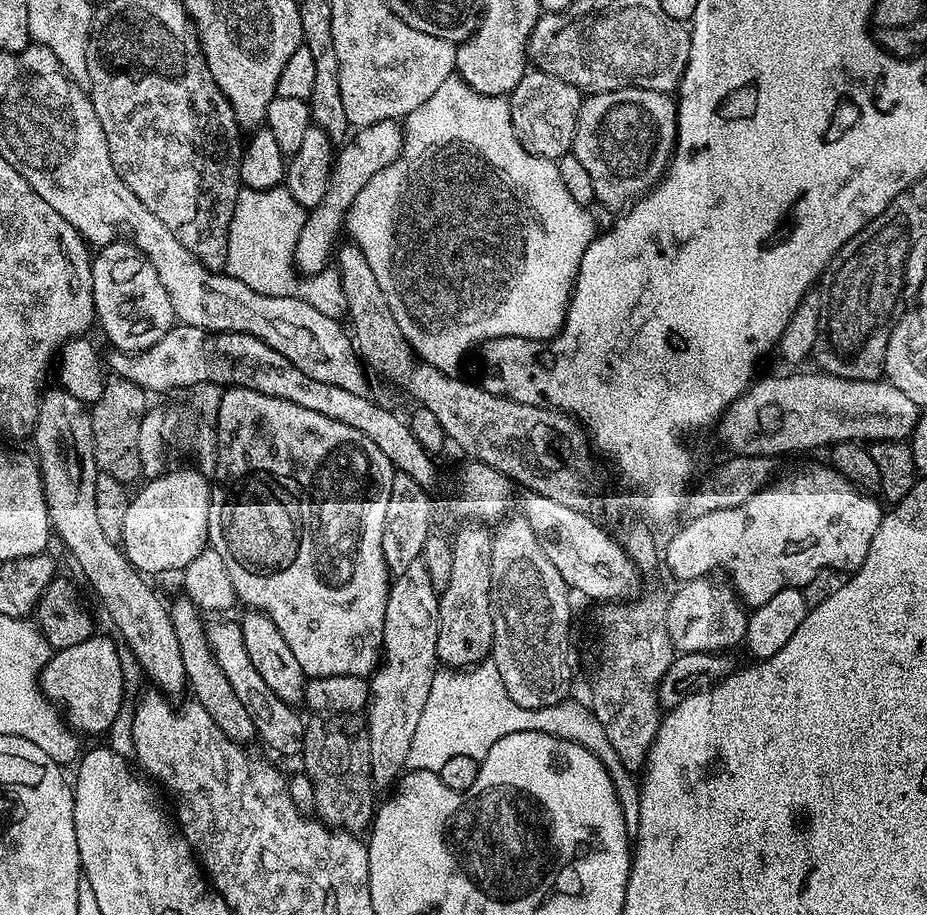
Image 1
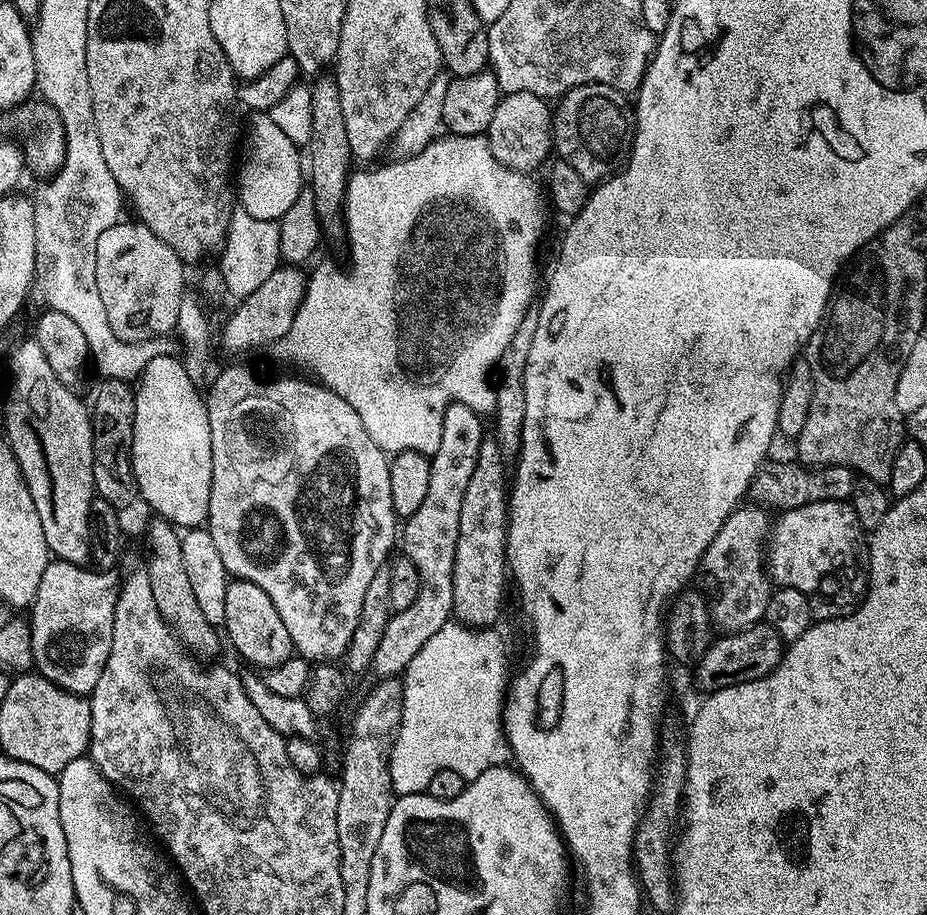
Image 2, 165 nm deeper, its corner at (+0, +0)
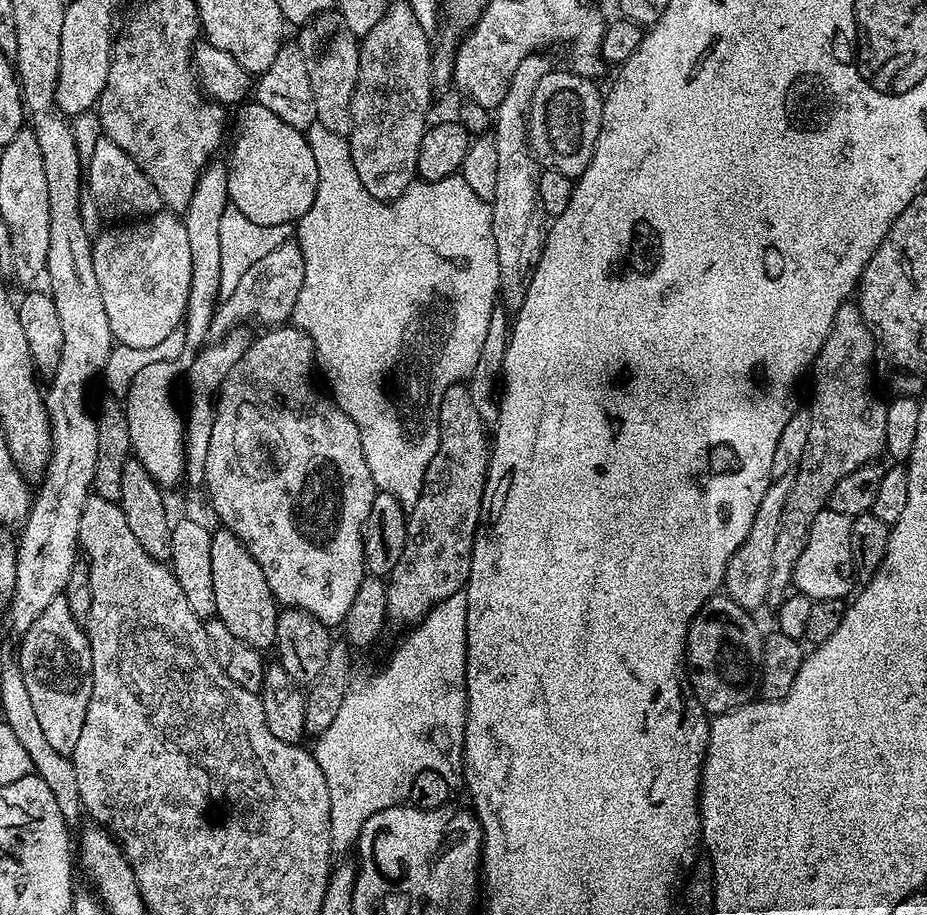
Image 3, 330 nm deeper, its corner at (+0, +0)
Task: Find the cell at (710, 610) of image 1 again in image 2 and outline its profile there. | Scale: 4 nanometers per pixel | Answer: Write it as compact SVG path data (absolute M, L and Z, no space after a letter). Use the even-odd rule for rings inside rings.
M737 506L726 518L726 522L722 522L722 530L718 530L718 534L714 534L714 542L710 542L710 546L706 546L706 554L700 560L702 576L704 572L705 578L708 579L706 592L710 597L712 623L725 633L741 632L744 628L761 623L764 620L768 600L774 591L774 584L766 567L766 545L770 539L769 513L759 506L744 507Z

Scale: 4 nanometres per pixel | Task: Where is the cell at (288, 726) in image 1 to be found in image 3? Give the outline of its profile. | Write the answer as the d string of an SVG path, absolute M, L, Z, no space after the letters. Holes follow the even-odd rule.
M467 383L450 385L440 403L440 441L426 470L424 489L407 517L405 549L387 581L388 616L415 626L438 602L465 591L476 525L488 481L490 432L470 398Z

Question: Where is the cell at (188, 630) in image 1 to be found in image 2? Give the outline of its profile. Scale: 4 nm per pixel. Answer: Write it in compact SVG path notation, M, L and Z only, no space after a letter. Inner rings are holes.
M153 517L146 532L150 558L146 563L146 571L150 578L150 590L153 591L154 602L165 621L173 626L173 631L186 648L197 657L214 655L220 648L217 627L207 622L202 610L195 600L190 578L186 573L186 562L183 561L181 535L175 526L165 518Z

